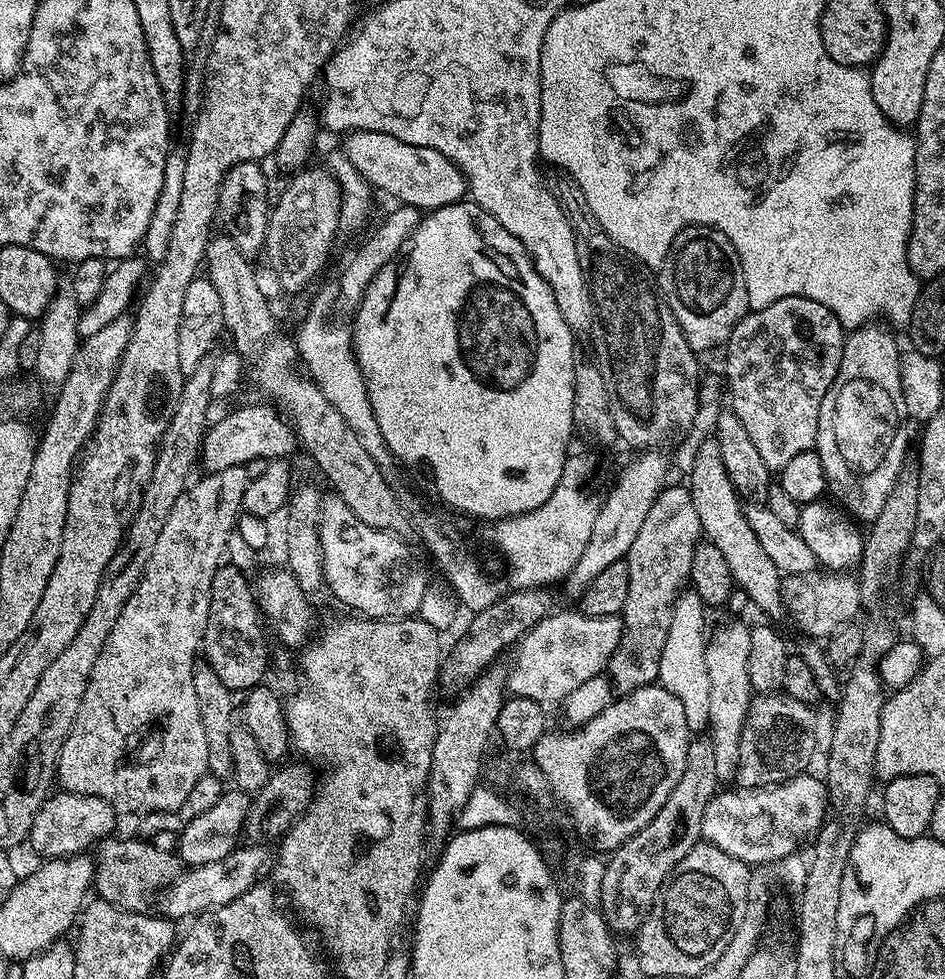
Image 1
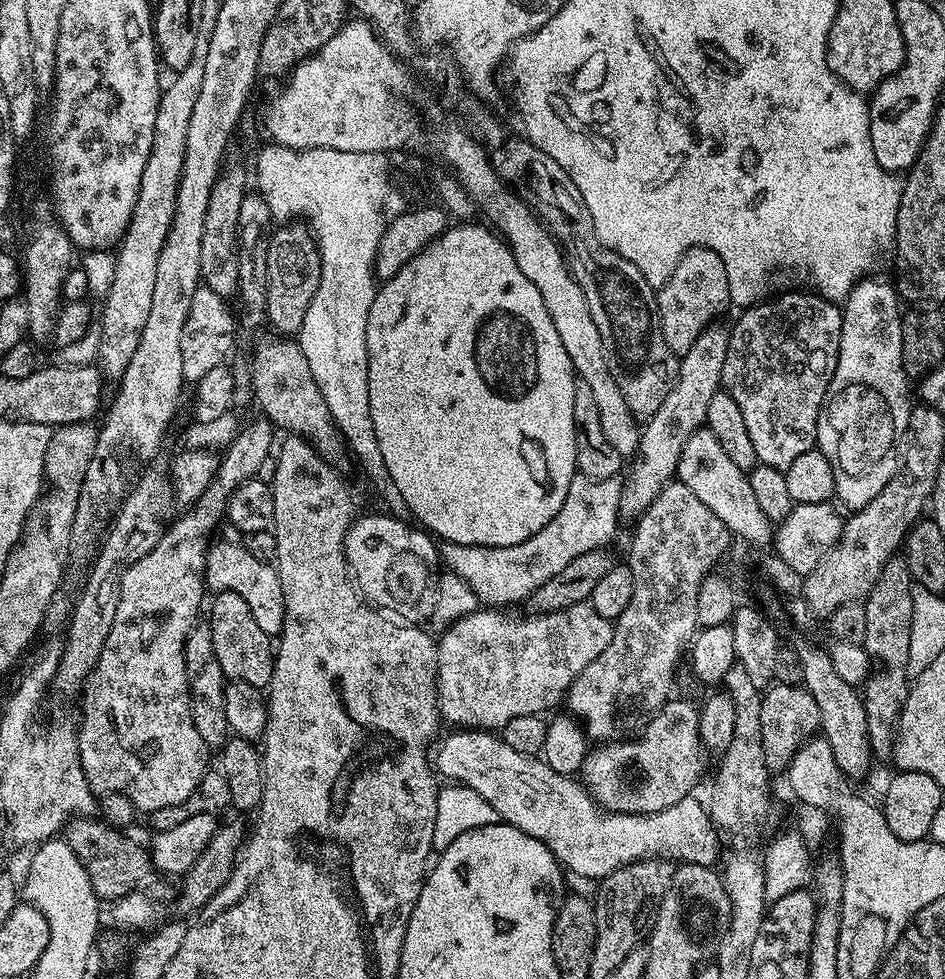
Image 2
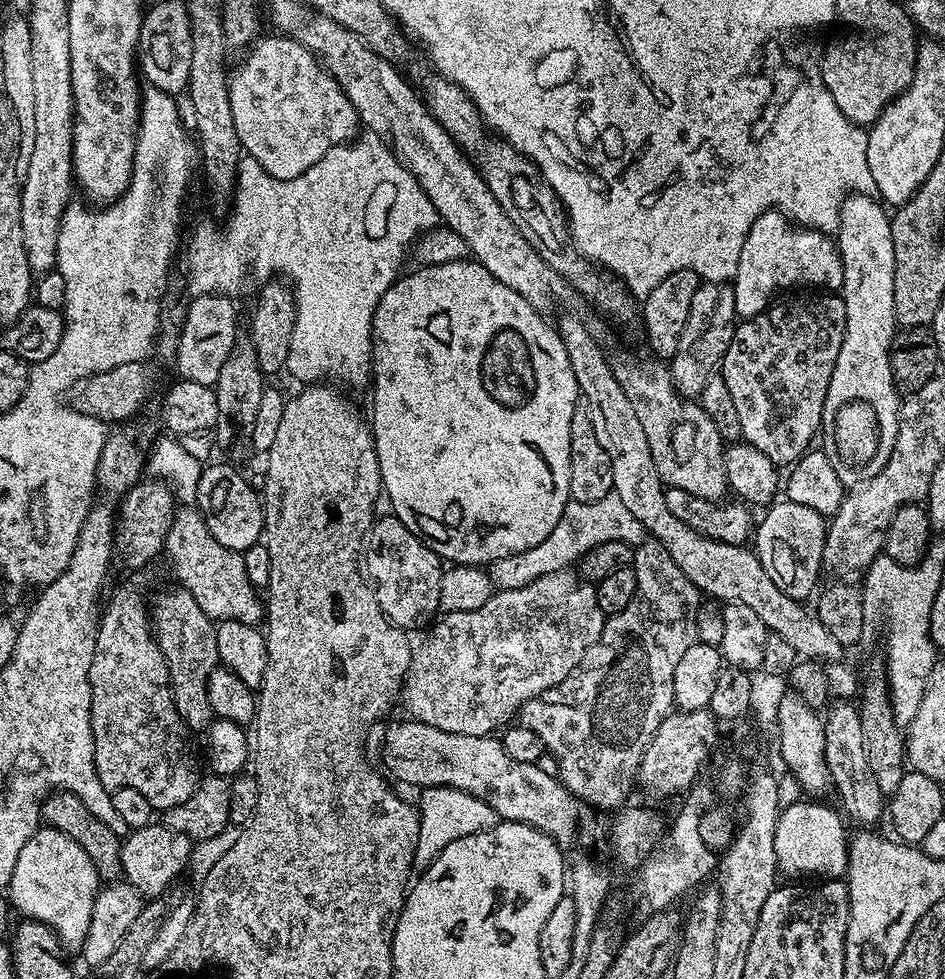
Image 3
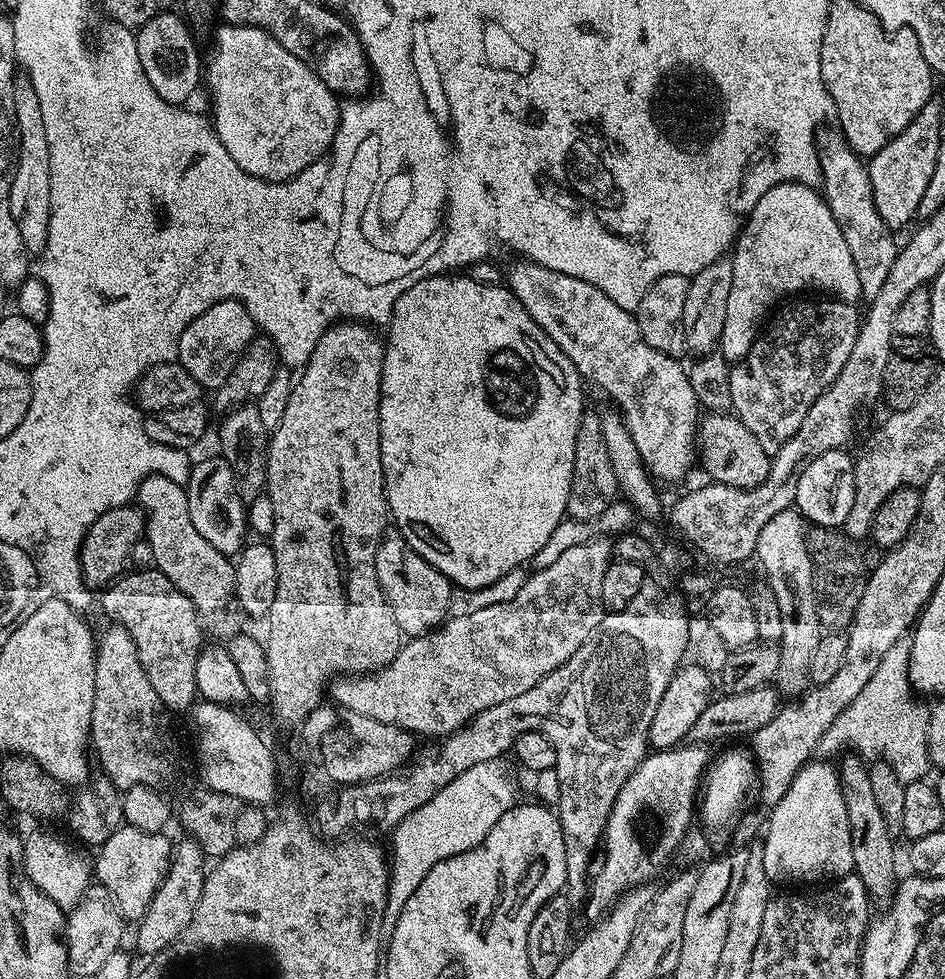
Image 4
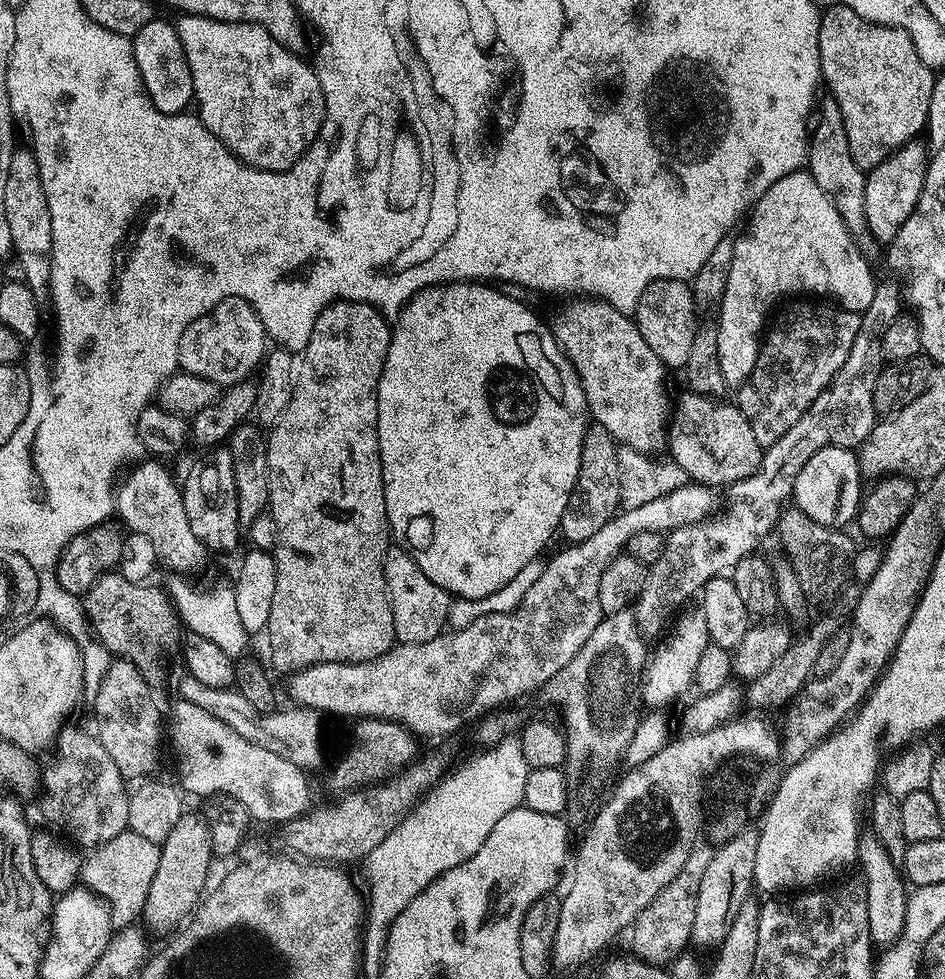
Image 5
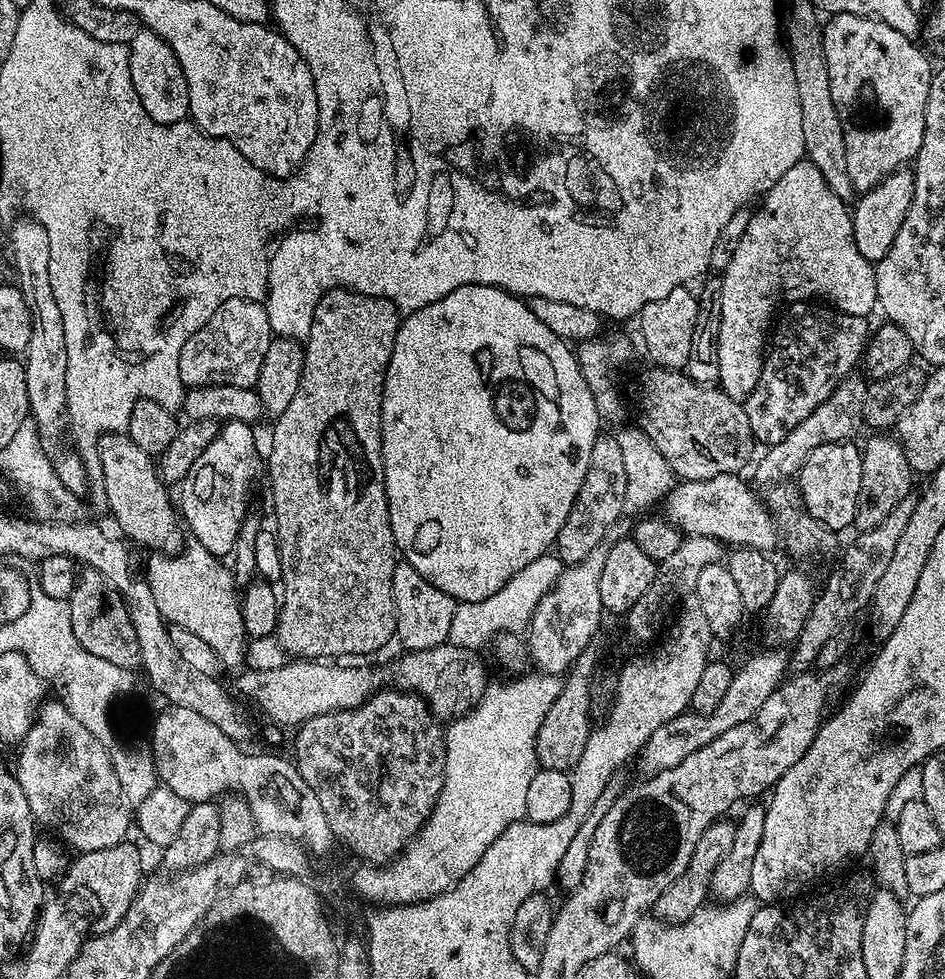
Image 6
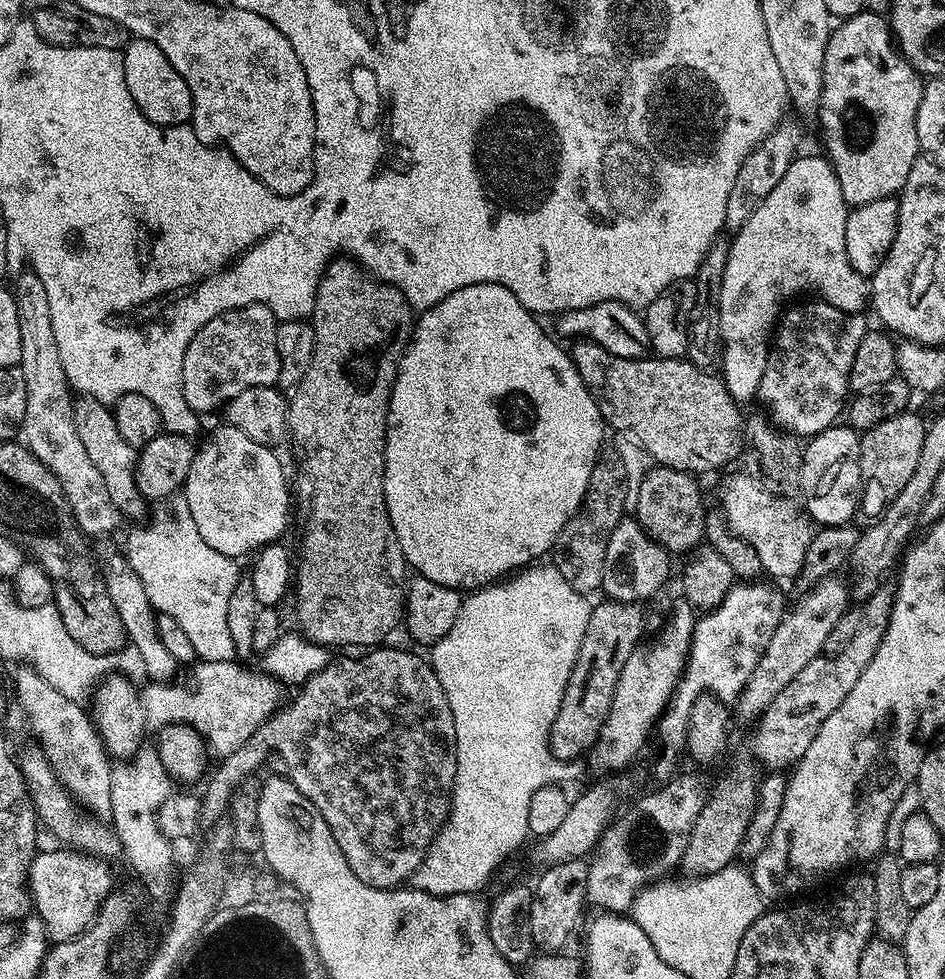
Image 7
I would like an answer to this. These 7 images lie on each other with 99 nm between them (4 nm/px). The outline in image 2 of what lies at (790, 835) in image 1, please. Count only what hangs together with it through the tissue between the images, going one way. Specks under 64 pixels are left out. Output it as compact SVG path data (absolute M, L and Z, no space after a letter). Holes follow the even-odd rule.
M452 730L442 740L434 748L435 771L482 794L498 810L503 823L538 838L569 873L599 882L634 860L659 858L711 867L719 859L715 823L697 795L645 816L606 812L579 779L552 770L543 758L510 750L504 739L491 731Z

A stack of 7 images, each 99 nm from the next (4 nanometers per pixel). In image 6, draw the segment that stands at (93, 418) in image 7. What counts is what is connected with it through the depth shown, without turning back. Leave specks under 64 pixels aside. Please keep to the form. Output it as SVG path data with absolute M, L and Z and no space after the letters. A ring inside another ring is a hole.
M108 432L101 436L98 447L102 466L99 479L104 483L104 500L117 526L125 532L123 535L133 545L136 543L144 548L152 548L148 550L156 554L175 554L181 551L185 547L186 532L177 505L173 497L172 500L168 497L169 489L160 478L157 461L148 456L146 450L134 446L127 434L119 432Z

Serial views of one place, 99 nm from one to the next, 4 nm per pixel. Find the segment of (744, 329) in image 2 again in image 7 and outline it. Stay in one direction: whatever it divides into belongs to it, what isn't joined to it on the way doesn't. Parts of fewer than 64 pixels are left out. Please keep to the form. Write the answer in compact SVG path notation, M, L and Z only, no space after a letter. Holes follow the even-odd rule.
M815 302L816 304L800 304L797 308L789 307L787 311L781 315L775 329L774 339L771 341L768 350L768 361L766 362L766 370L762 373L762 382L760 383L760 391L758 393L759 403L764 403L763 411L767 413L773 424L777 428L797 437L811 438L819 434L822 430L833 427L837 423L836 420L841 419L842 413L846 408L846 401L849 399L848 379L850 378L850 366L854 366L854 354L858 351L858 342L862 342L862 338L870 331L870 324L863 319L863 315L855 312L843 312L838 310L838 306L830 306L823 302Z

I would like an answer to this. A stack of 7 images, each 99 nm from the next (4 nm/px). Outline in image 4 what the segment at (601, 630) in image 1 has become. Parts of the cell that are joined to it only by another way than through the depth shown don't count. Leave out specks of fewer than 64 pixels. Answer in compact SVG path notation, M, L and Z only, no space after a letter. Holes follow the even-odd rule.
M593 538L582 542L582 546L566 550L558 562L536 568L514 598L474 610L474 614L469 616L452 616L425 636L409 639L387 668L360 675L344 674L333 679L330 684L331 699L346 710L366 714L366 718L396 724L421 737L443 738L449 732L457 732L463 724L470 723L482 710L523 694L530 690L530 686L538 686L542 677L558 670L558 666L566 663L578 646L590 638L606 614L602 602L602 577L613 559L614 544L611 539L600 539L604 540Z

